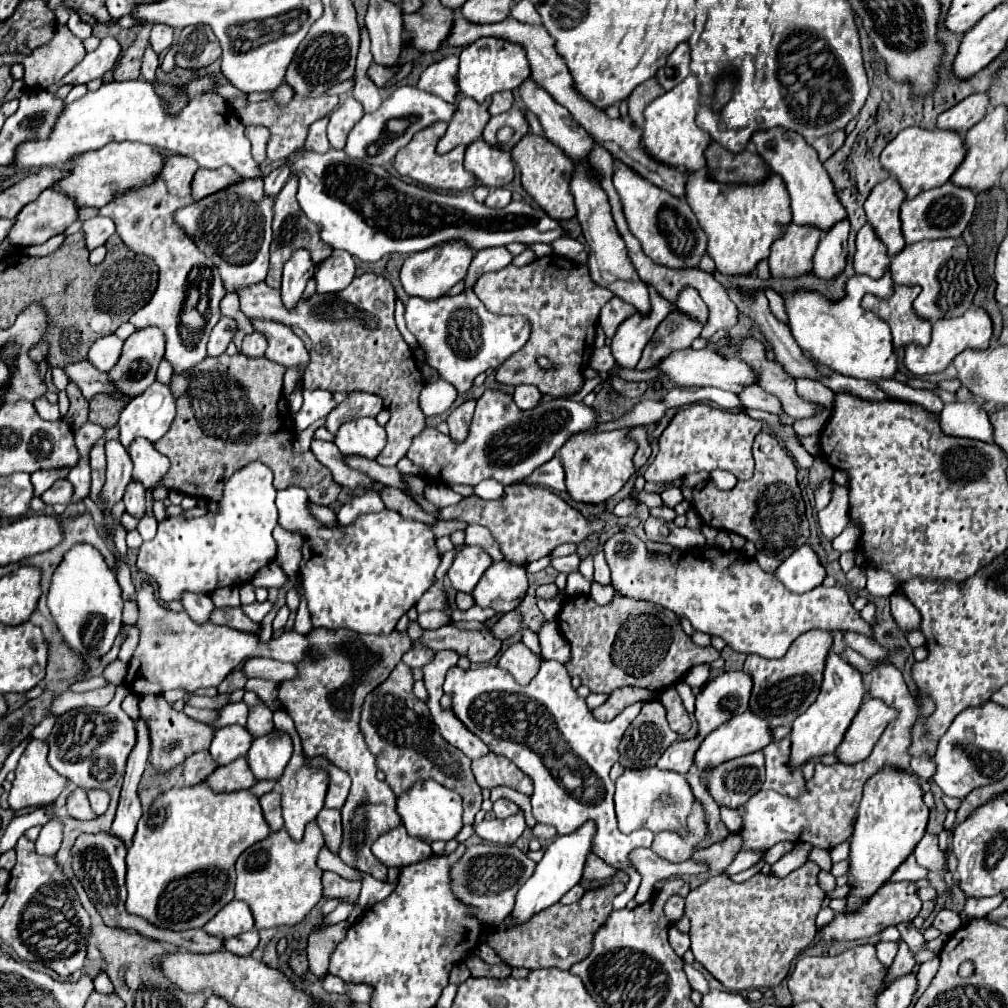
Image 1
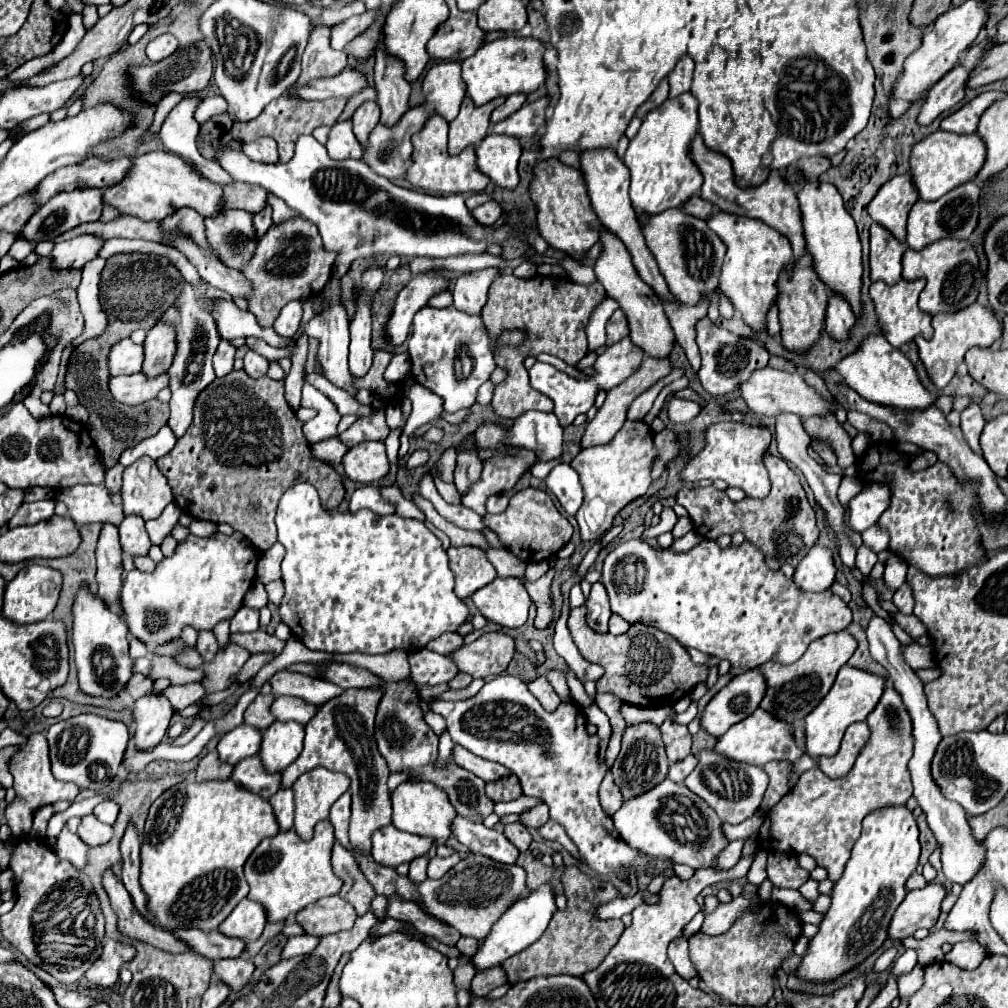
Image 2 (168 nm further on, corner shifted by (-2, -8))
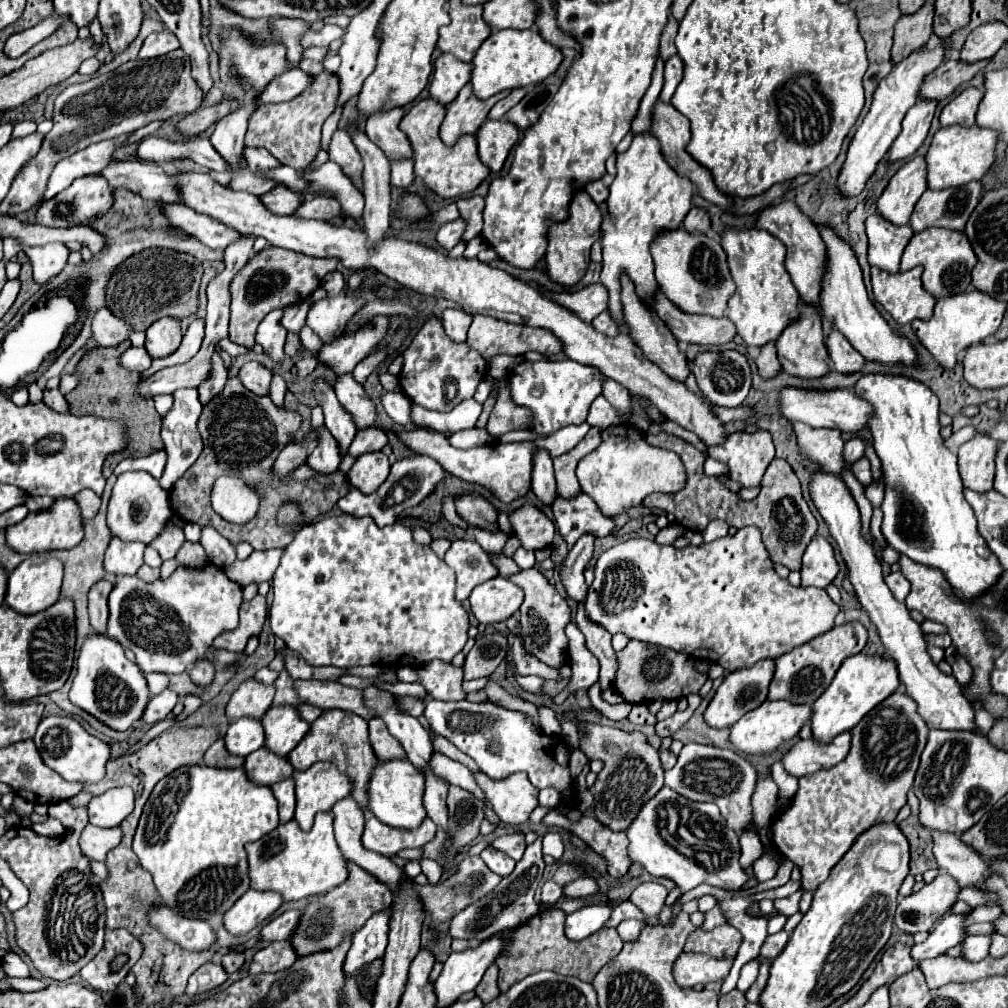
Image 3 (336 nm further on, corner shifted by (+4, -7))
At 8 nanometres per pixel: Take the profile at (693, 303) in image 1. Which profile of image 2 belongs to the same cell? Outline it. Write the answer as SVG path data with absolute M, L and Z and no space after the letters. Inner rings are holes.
M708 317L698 321L696 331L698 331L696 341L698 341L698 347L700 347L700 355L702 355L702 367L698 371L698 377L700 377L702 387L714 397L734 393L740 387L740 383L748 381L750 373L768 365L770 355L768 355L768 351L764 349L762 343L758 343L754 339L738 337L734 333L728 333L726 329L716 327Z

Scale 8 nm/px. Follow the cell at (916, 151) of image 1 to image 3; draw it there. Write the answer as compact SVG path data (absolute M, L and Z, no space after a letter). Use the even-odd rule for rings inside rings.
M978 126L940 128L934 134L932 144L926 152L928 188L930 190L944 190L944 188L952 188L952 186L964 186L972 180L980 180L994 162L996 138L998 136L994 136L994 132L990 132L988 128L978 128Z

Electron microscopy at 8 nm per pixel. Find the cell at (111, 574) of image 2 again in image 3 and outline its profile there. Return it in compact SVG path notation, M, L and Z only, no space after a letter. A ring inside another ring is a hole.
M98 580L88 594L90 600L90 624L96 632L106 632L106 622L108 622L108 594L112 590L112 584L108 580Z

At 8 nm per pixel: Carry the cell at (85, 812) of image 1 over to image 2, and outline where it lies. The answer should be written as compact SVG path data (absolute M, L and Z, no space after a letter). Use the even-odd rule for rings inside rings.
M92 815L82 817L82 823L78 827L78 837L90 847L108 843L112 839L112 833L114 833L112 825L104 825L104 823L96 821L96 817L92 817Z

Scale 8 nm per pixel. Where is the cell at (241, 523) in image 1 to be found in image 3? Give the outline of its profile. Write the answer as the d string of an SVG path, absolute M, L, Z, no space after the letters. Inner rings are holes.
M212 562L200 568L178 566L166 580L144 582L138 576L120 576L108 604L110 618L106 634L136 654L136 664L142 672L180 674L198 656L206 654L218 632L238 626L242 586Z

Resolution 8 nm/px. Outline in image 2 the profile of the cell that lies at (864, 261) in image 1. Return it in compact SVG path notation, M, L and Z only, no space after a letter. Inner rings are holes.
M872 223L870 227L870 277L872 281L886 281L888 285L894 285L902 279L902 255L908 249L908 243L896 241L896 237L880 227L878 223Z

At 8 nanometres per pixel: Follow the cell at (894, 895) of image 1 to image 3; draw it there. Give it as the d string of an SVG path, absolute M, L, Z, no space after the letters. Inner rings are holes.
M940 872L922 890L902 898L894 916L894 926L908 934L916 934L920 930L930 932L934 922L956 902L958 890L958 884Z

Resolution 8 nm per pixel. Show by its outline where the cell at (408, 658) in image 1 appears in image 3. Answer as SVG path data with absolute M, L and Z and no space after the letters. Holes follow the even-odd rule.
M432 660L424 666L414 668L420 684L428 690L432 698L440 700L462 700L466 694L462 692L462 668L444 660Z

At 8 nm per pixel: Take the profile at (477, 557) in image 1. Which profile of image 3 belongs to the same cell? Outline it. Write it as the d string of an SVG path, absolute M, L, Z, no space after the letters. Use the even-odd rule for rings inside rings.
M454 540L444 556L444 562L456 574L456 598L460 602L470 596L474 586L498 574L484 548L474 540Z

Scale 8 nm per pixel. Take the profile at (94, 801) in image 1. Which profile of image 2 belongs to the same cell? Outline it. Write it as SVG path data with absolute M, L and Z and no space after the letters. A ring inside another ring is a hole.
M102 801L102 803L98 803L98 805L94 807L92 813L96 815L98 821L108 823L108 825L114 825L114 821L116 821L116 817L118 817L118 811L120 811L118 803L114 803L114 801Z

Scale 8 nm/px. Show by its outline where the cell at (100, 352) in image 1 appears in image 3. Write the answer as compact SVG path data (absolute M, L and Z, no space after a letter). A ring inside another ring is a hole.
M130 346L128 350L124 350L118 358L118 364L126 370L136 370L136 372L144 372L150 368L152 360L148 356L148 352L144 348L134 348Z

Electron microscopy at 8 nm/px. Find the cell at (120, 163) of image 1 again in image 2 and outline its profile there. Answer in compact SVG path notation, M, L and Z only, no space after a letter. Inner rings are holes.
M154 151L146 153L138 159L132 161L132 169L124 177L122 183L104 189L104 203L114 205L120 213L128 213L134 217L140 217L144 221L150 219L164 219L180 207L192 207L204 217L212 217L218 211L224 211L224 193L222 187L212 183L208 179L198 174L186 159L174 155L174 153L164 153L164 151Z

